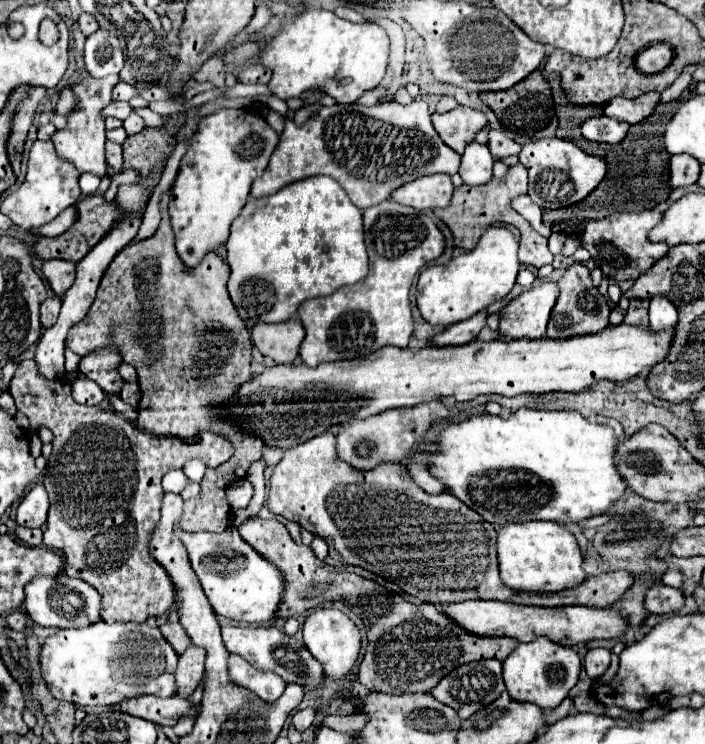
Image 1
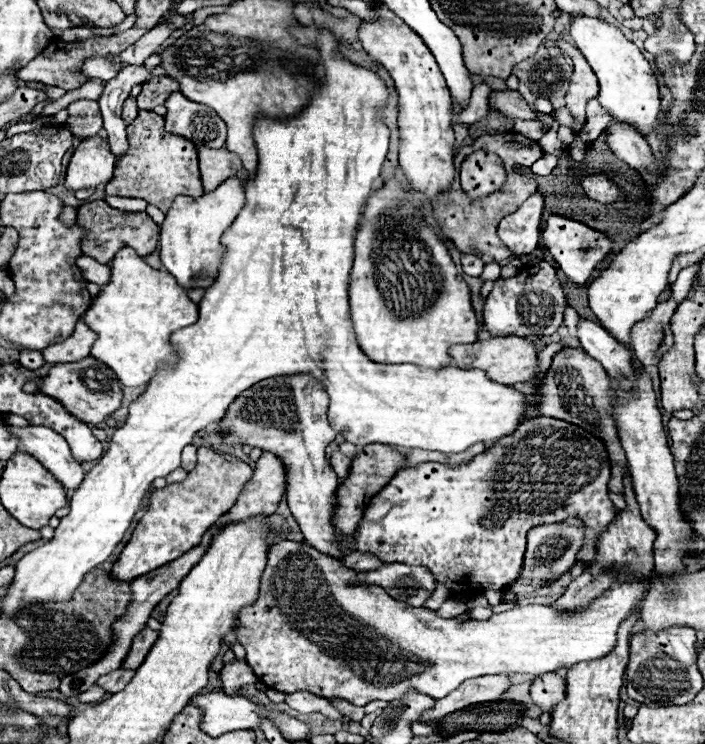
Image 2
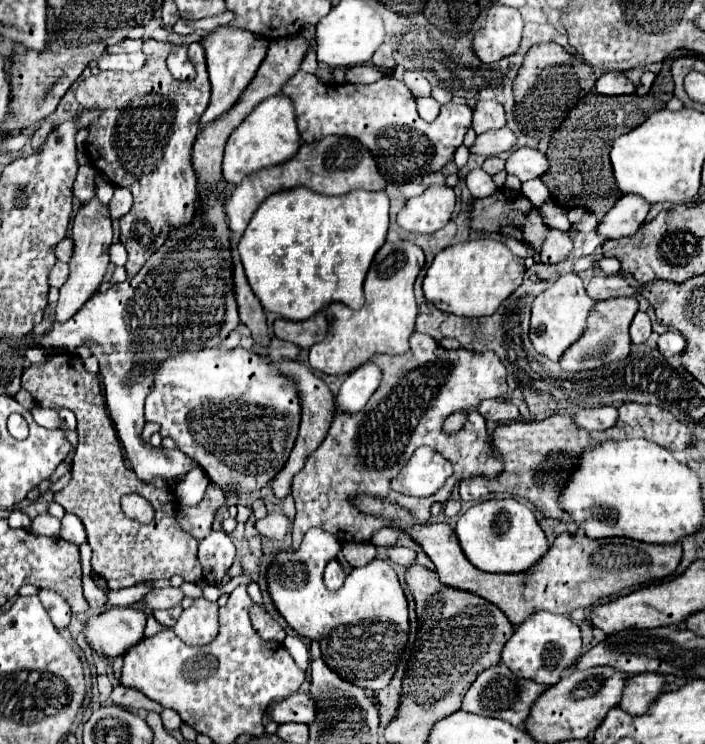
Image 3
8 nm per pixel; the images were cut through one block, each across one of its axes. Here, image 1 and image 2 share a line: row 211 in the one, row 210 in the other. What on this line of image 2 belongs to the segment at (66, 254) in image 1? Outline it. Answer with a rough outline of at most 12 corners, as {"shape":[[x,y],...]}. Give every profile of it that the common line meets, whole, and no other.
{"shape":[[104,200],[78,208],[82,252],[108,264],[122,246],[140,256],[158,246],[146,212]]}

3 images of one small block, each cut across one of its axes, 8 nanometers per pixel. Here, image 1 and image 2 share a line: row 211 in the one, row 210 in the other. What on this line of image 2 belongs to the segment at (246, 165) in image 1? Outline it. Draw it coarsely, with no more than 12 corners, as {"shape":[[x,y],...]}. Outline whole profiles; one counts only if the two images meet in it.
{"shape":[[238,176],[176,196],[162,266],[184,288],[214,284],[220,238],[244,208]]}

